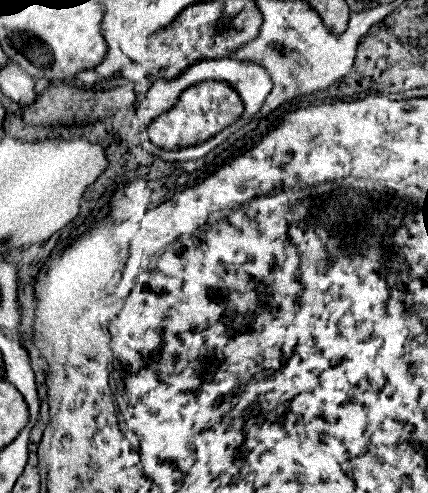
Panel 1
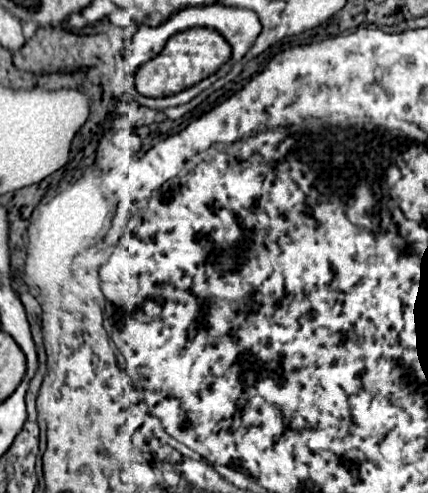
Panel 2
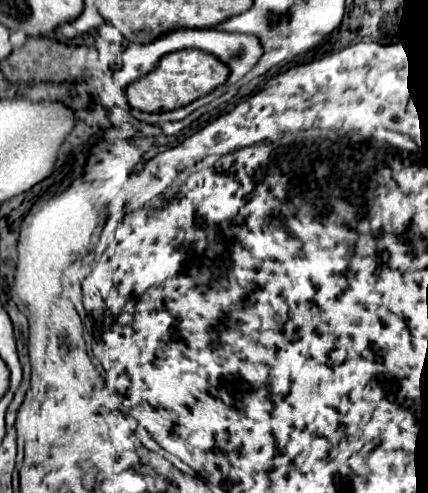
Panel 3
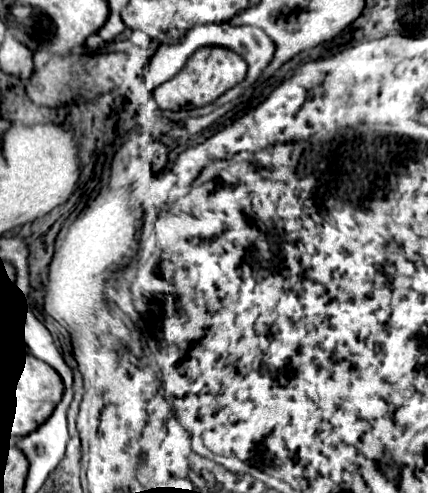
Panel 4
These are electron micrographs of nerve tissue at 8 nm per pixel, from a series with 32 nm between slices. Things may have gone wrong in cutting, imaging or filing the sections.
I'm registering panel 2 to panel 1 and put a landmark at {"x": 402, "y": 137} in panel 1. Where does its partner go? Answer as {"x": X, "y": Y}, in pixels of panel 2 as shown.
{"x": 394, "y": 72}

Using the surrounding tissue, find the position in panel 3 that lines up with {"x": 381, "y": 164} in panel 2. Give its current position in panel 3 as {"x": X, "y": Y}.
{"x": 365, "y": 176}

